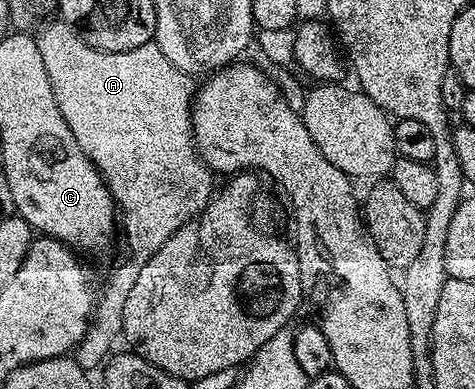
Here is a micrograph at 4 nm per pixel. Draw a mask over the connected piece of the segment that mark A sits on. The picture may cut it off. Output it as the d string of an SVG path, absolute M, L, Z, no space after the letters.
M61 21L46 23L36 31L40 57L44 57L46 78L50 80L58 111L68 121L76 145L94 162L94 167L102 174L114 206L120 212L120 235L126 238L130 250L130 263L126 263L110 279L110 288L101 292L96 303L96 318L87 328L72 358L86 372L94 373L105 364L115 350L114 342L123 338L124 301L142 266L155 255L176 229L202 214L216 191L215 176L209 167L198 158L192 142L190 108L196 94L196 83L185 71L178 70L164 57L157 42L151 41L136 49L127 51L101 51L88 45L73 27Z

